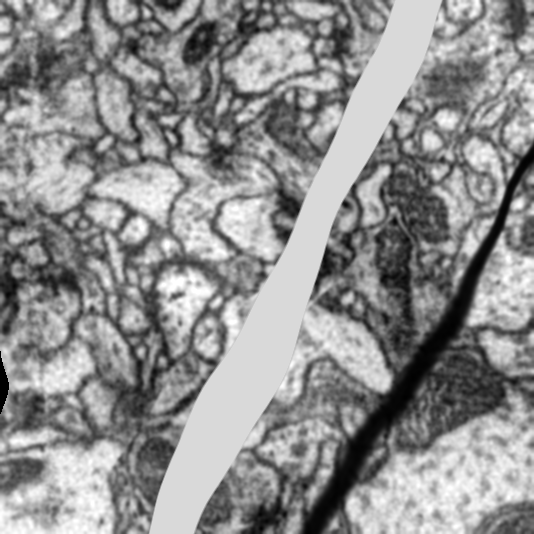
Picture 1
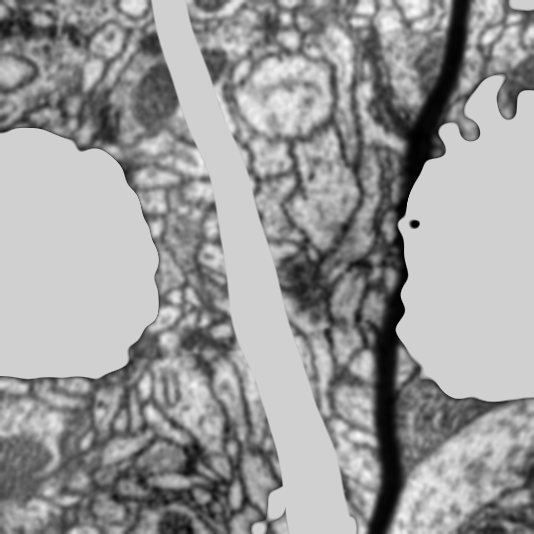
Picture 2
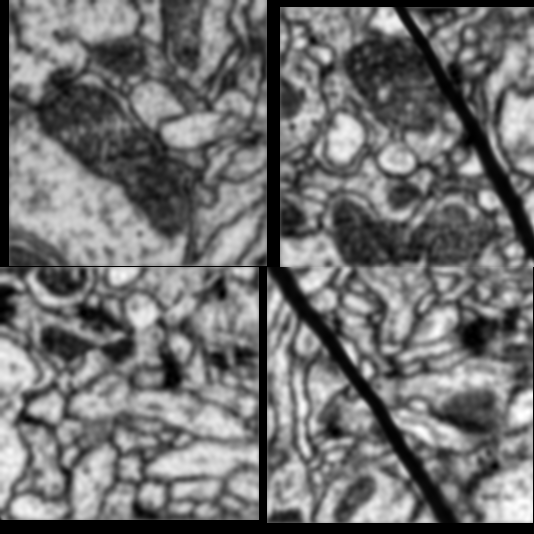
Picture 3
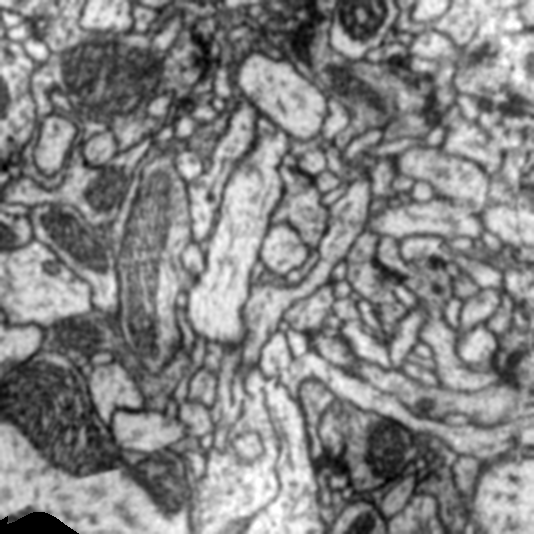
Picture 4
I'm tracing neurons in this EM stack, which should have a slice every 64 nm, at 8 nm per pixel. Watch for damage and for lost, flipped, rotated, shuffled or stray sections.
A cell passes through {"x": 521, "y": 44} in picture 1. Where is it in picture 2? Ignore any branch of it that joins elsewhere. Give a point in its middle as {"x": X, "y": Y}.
{"x": 493, "y": 34}

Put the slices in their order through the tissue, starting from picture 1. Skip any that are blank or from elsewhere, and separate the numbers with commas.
1, 4, 3, 2

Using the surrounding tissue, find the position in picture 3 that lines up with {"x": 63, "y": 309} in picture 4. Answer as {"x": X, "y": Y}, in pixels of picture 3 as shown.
{"x": 104, "y": 28}

